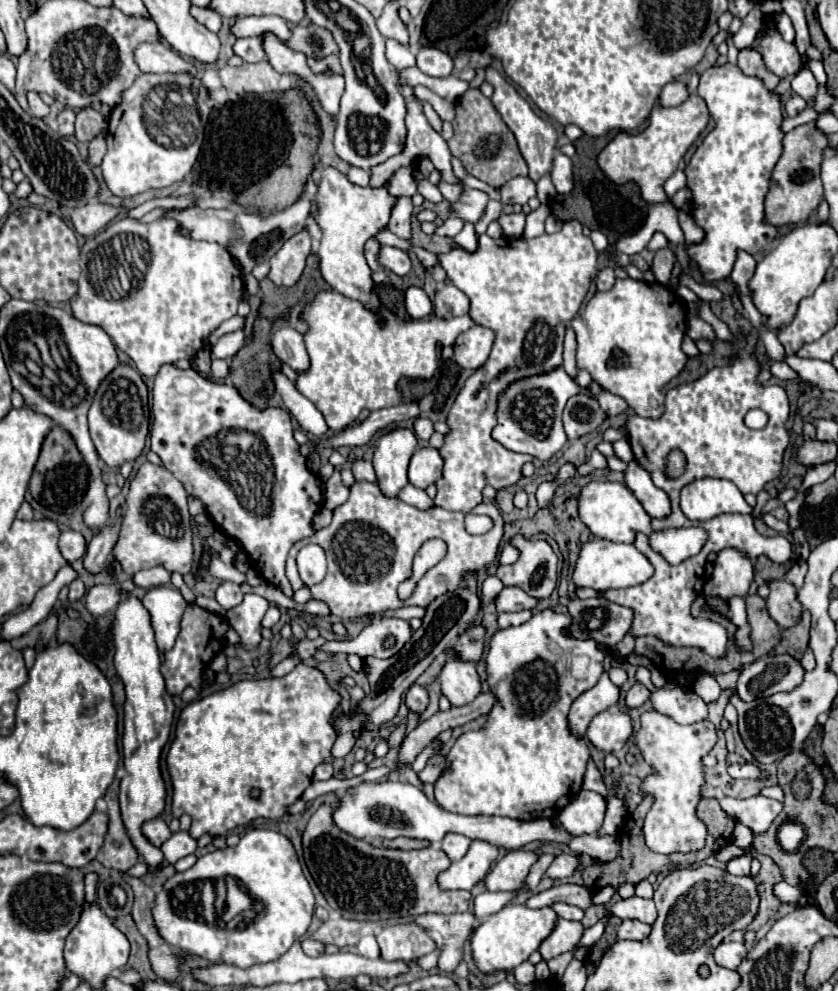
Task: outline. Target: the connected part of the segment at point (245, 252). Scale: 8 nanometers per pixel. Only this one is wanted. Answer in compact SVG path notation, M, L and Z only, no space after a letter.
M304 196L280 210L274 212L272 216L252 216L252 212L230 212L230 210L202 210L202 208L182 208L182 210L166 210L164 218L172 218L180 224L180 234L192 238L192 240L206 240L206 242L218 242L220 246L228 248L230 256L236 260L236 266L244 272L250 274L250 270L256 264L264 264L268 262L274 254L276 248L280 248L280 244L284 244L284 240L288 240L290 236L294 236L296 232L300 232L306 224L306 218L310 214L310 200L306 200Z

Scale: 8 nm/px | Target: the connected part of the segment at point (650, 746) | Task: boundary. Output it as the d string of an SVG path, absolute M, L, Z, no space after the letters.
M648 710L640 716L642 728L636 734L636 746L642 750L644 760L654 766L656 774L648 776L642 784L642 794L652 794L654 804L650 808L648 820L644 820L646 846L654 852L670 854L678 850L700 850L704 846L706 828L696 818L696 806L700 800L700 786L704 784L702 756L708 754L718 732L710 720L696 722L692 726L682 726L670 716L656 710Z

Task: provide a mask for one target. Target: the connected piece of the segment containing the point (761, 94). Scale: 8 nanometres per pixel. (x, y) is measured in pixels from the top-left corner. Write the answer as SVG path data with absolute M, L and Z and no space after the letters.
M726 62L724 66L712 66L706 72L702 72L696 94L704 98L704 102L708 104L710 116L714 118L716 126L704 138L702 146L696 148L696 152L692 154L690 162L684 168L684 174L688 178L686 186L692 190L692 200L690 200L692 220L696 226L700 226L706 232L702 242L686 246L686 254L698 262L702 276L710 282L730 276L738 250L758 254L762 248L776 242L778 228L766 222L764 202L770 190L772 168L776 166L782 154L782 140L784 140L782 104L780 104L780 94L770 92L760 78L746 76L736 64L730 62Z

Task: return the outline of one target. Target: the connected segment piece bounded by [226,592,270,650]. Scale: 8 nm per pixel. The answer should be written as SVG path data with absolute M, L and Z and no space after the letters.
M250 592L244 596L242 604L238 604L236 608L226 612L226 620L230 622L230 626L240 634L242 644L246 648L256 648L258 642L262 640L260 632L262 632L262 618L268 610L268 600L264 600L262 596Z

